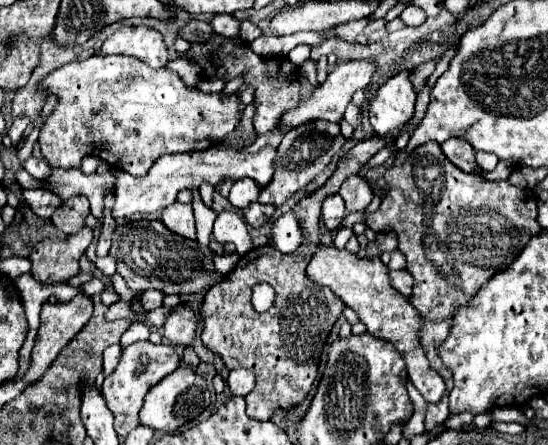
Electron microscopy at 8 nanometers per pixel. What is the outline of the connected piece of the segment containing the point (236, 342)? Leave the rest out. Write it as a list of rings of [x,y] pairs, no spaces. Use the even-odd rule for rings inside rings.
[[[402,130],[386,134],[386,136],[372,136],[366,142],[358,142],[354,148],[344,154],[328,178],[324,186],[316,192],[300,198],[292,212],[296,214],[302,230],[302,244],[292,254],[282,254],[269,244],[253,248],[240,258],[236,268],[216,286],[208,290],[204,296],[204,304],[200,308],[204,316],[204,330],[202,342],[224,360],[226,368],[246,368],[252,370],[256,376],[254,390],[246,396],[246,414],[256,420],[270,420],[270,416],[278,408],[292,408],[294,404],[302,402],[308,390],[312,388],[318,372],[318,360],[324,348],[324,340],[330,334],[334,322],[342,314],[344,302],[330,290],[316,286],[306,276],[306,266],[310,256],[314,254],[320,234],[318,234],[318,218],[320,218],[320,204],[326,196],[336,194],[342,182],[350,174],[358,174],[360,168],[386,144],[394,142]],[[268,282],[276,290],[274,306],[268,312],[256,312],[250,304],[252,284]]]

